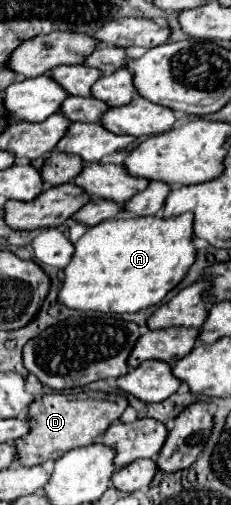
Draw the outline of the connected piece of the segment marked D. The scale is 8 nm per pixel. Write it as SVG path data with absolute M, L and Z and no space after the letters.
M100 391L88 393L48 393L40 399L34 399L28 405L30 433L22 439L16 439L16 463L24 467L40 465L44 461L54 461L60 453L66 453L74 447L90 445L116 421L122 411L128 407L128 401L122 395L106 395Z

